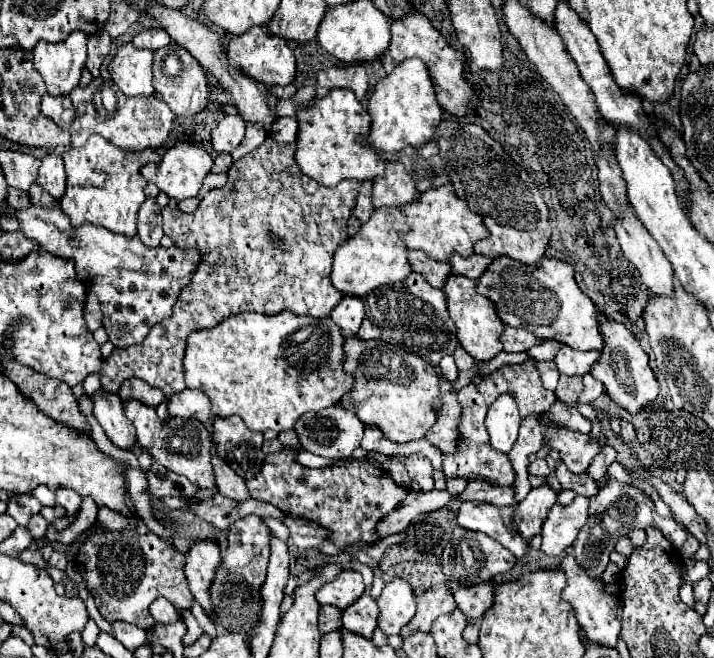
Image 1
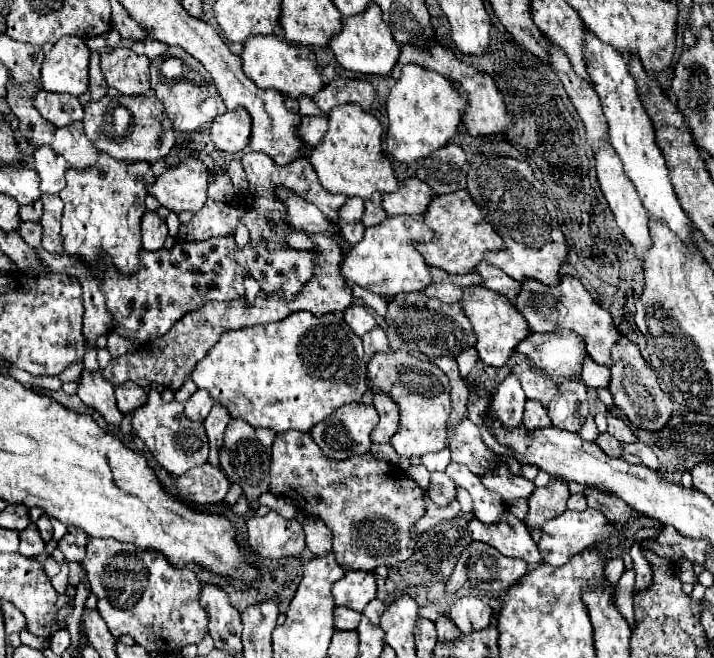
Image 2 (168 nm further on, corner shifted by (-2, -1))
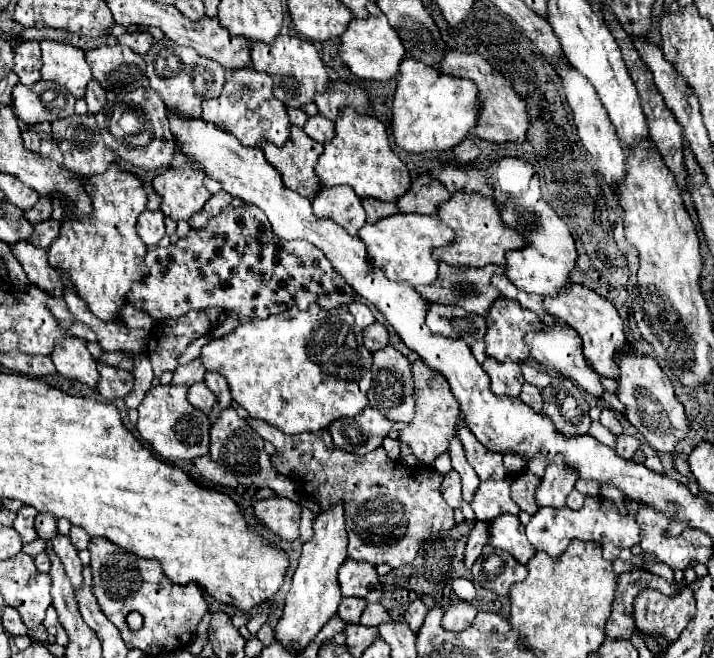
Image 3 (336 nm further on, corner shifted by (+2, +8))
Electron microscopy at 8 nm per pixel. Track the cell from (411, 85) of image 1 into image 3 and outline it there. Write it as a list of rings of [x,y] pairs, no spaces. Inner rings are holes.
[[[403,58],[391,106],[395,144],[405,152],[451,150],[477,122],[477,86],[471,80],[447,76],[415,58]]]

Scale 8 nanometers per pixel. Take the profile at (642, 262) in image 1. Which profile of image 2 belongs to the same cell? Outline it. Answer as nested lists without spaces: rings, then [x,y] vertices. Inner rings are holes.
[[[609,143],[599,145],[599,149],[595,153],[595,161],[597,161],[597,179],[599,179],[599,185],[601,185],[601,191],[607,199],[607,203],[609,203],[615,219],[617,219],[617,225],[621,227],[623,235],[631,241],[637,255],[643,255],[651,247],[651,237],[649,237],[649,227],[647,227],[649,217],[647,217],[647,211],[645,211],[637,191],[635,191],[635,185],[631,183],[631,179],[623,171],[621,159],[615,155],[615,149]]]

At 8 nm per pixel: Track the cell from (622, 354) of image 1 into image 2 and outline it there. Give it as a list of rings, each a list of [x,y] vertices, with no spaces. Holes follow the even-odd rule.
[[[621,339],[613,349],[611,349],[611,357],[613,357],[613,367],[611,367],[611,385],[609,391],[615,399],[615,405],[629,417],[629,421],[633,425],[637,425],[639,429],[647,429],[647,431],[661,431],[673,413],[673,401],[661,391],[659,381],[655,371],[651,369],[651,365],[641,357],[639,349],[635,343],[631,343],[629,339]]]

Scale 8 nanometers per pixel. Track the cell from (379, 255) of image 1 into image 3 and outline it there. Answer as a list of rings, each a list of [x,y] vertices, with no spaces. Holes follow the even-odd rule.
[[[395,214],[377,220],[375,224],[365,222],[359,230],[359,238],[367,246],[369,264],[373,270],[383,270],[389,280],[407,282],[409,286],[431,284],[437,278],[437,260],[433,260],[433,250],[447,246],[455,240],[455,234],[449,226],[439,222],[437,216],[423,214]]]

